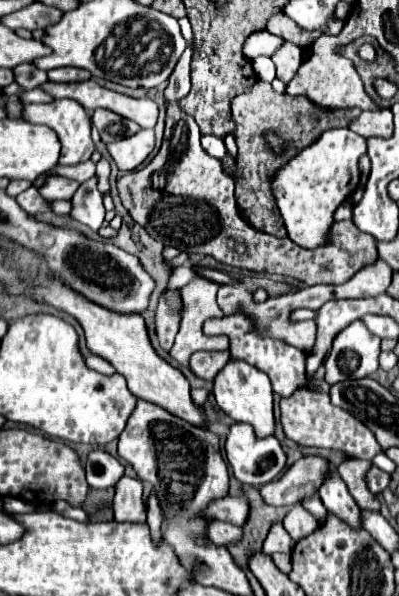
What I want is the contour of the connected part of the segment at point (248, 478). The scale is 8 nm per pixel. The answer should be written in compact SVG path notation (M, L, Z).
M234 423L226 437L226 459L234 471L234 477L244 485L264 485L276 479L286 467L286 455L274 435L258 439L248 423Z

